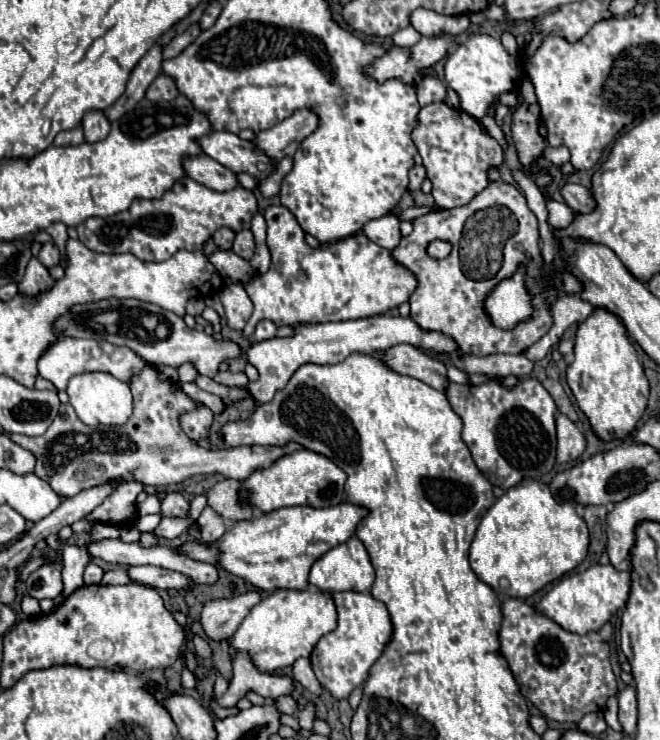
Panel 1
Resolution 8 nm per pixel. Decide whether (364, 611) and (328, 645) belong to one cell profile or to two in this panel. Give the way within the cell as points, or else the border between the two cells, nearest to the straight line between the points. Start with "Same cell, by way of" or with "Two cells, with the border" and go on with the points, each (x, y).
Same cell, by way of (362, 644)

